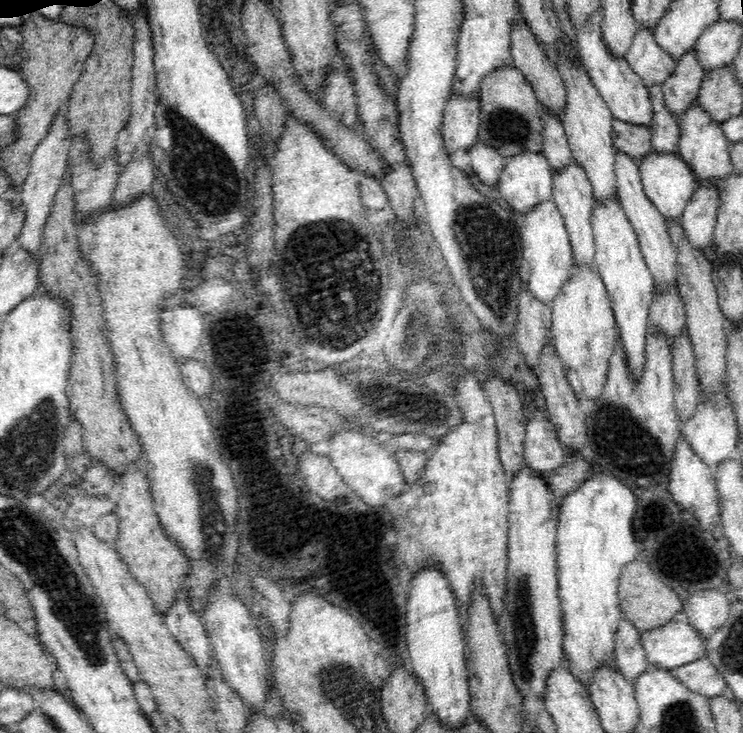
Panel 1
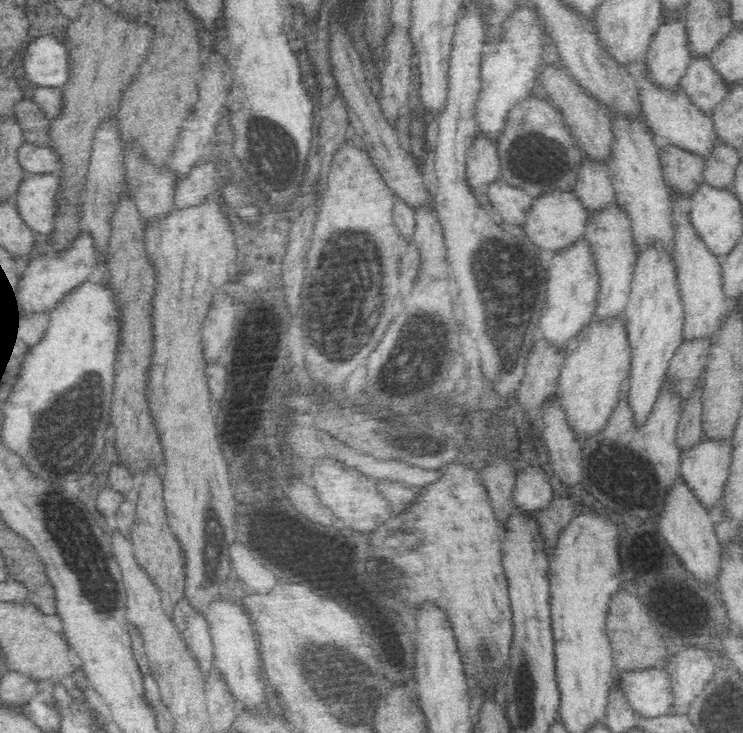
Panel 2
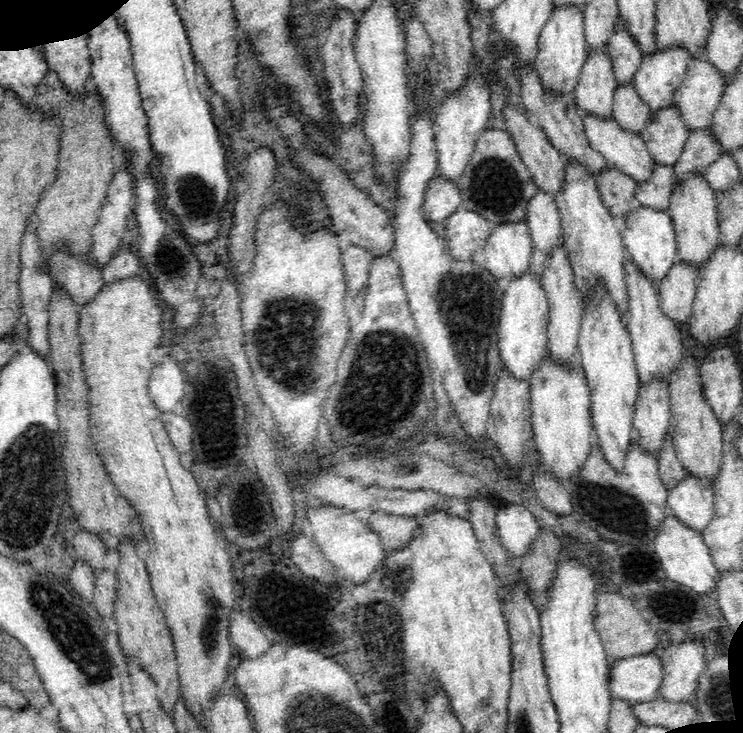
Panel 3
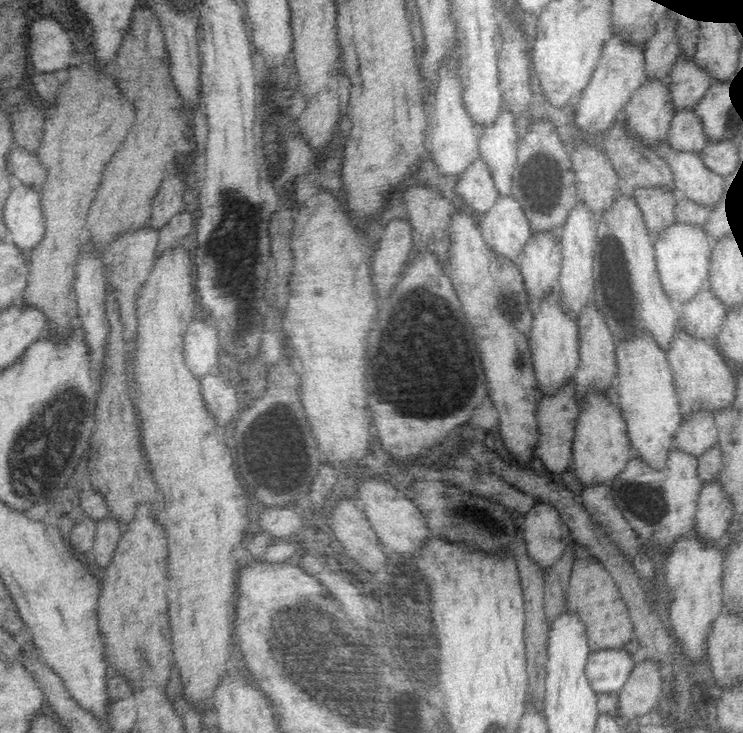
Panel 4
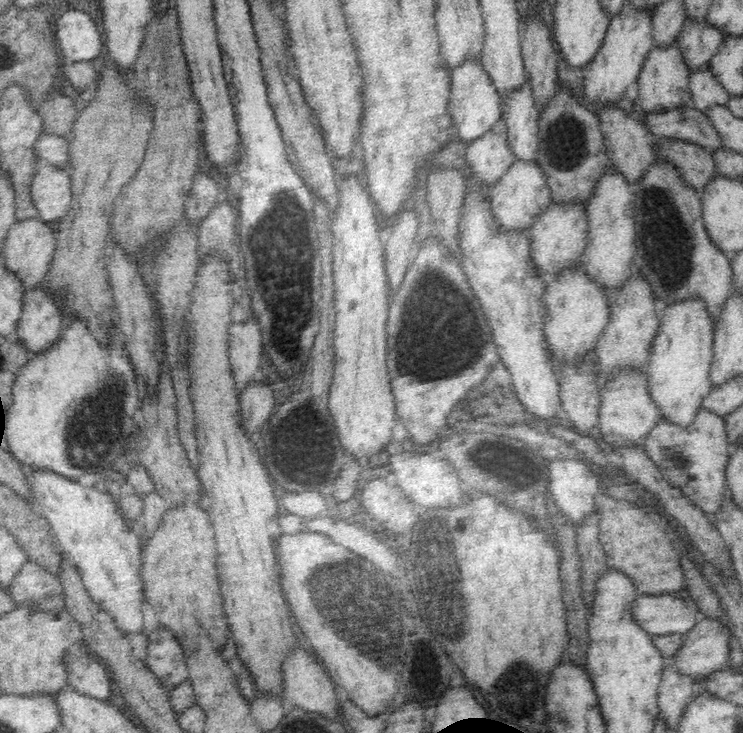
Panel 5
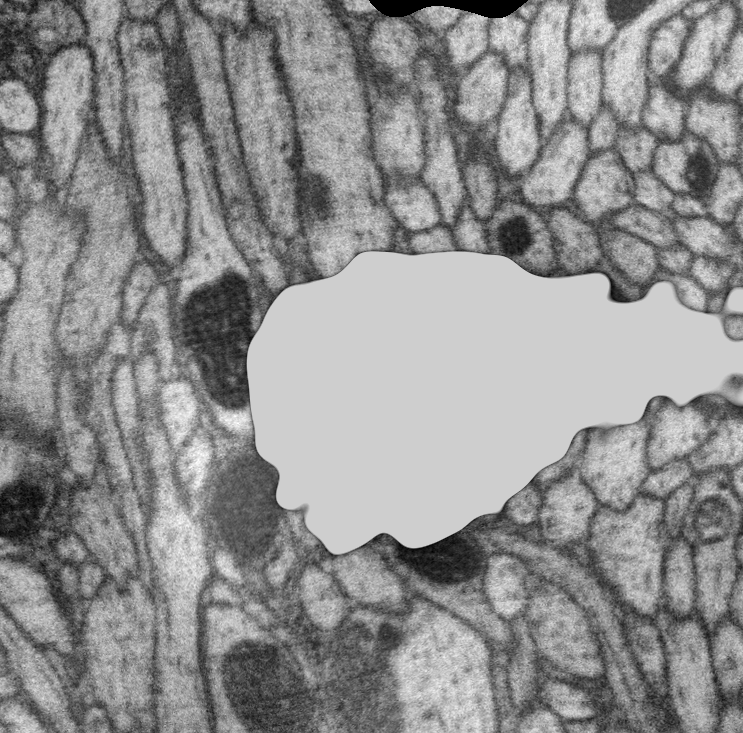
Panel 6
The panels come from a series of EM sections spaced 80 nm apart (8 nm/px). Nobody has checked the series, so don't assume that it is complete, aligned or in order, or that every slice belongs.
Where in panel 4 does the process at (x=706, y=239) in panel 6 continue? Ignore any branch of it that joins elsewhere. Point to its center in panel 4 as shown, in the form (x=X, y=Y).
(x=692, y=180)

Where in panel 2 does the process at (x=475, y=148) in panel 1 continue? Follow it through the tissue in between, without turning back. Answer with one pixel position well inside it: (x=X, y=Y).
(x=508, y=201)

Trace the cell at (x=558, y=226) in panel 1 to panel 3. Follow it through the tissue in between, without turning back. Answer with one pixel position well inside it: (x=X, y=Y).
(x=524, y=330)

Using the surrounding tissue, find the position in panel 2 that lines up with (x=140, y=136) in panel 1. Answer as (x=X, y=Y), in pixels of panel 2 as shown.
(x=207, y=122)

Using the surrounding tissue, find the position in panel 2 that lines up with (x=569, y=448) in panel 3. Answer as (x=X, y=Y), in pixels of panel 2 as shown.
(x=591, y=425)

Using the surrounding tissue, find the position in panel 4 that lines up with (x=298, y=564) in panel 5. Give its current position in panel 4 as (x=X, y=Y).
(x=254, y=597)

